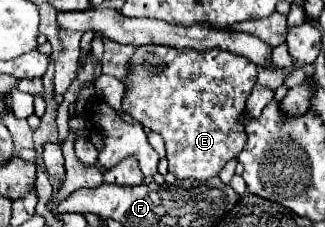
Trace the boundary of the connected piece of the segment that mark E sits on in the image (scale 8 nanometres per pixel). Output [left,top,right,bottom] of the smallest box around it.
[122,46,258,180]

